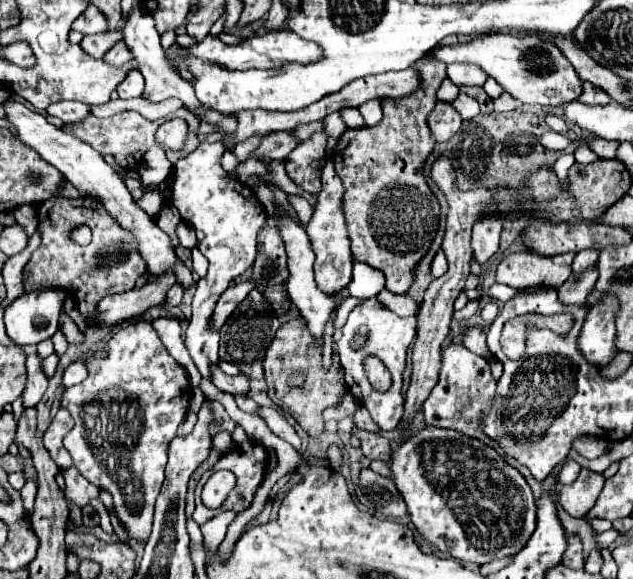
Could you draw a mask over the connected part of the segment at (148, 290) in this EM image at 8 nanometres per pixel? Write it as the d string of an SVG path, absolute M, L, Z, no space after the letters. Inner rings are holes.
M172 270L156 276L142 288L132 288L122 294L110 294L98 304L98 322L100 326L116 324L124 318L132 318L136 314L144 314L148 308L164 304L166 292L176 284L176 276Z

